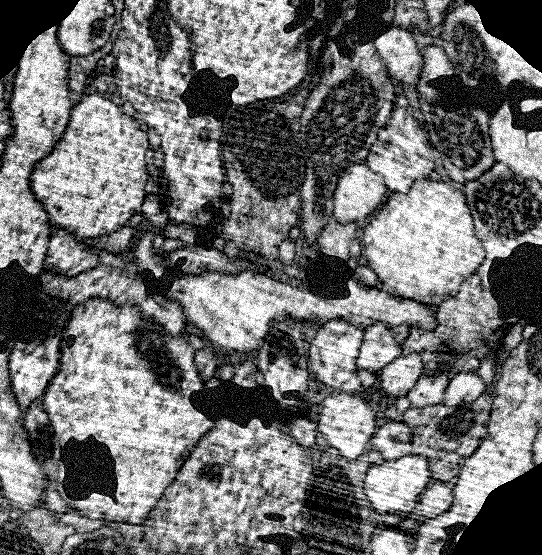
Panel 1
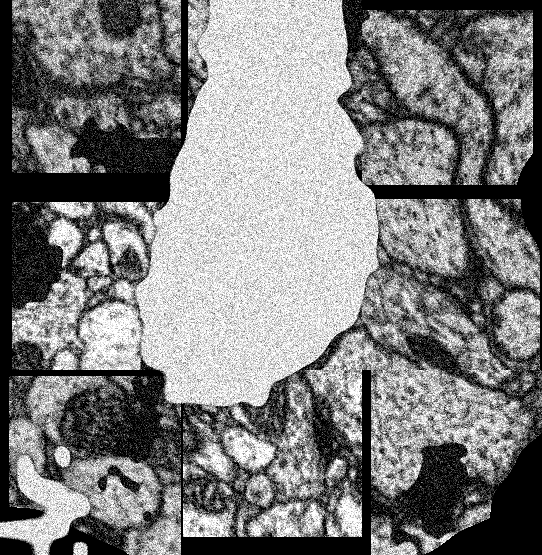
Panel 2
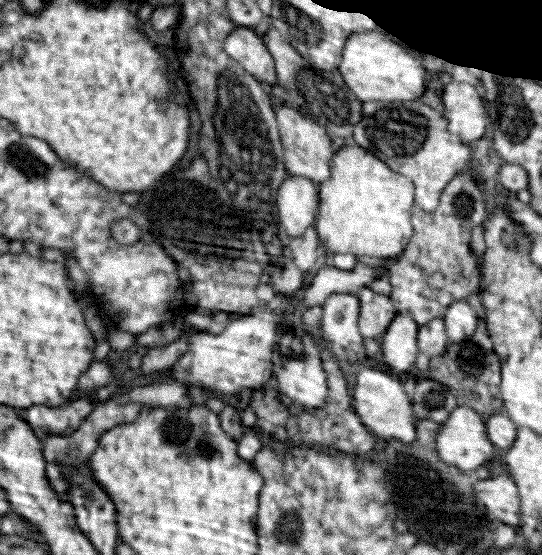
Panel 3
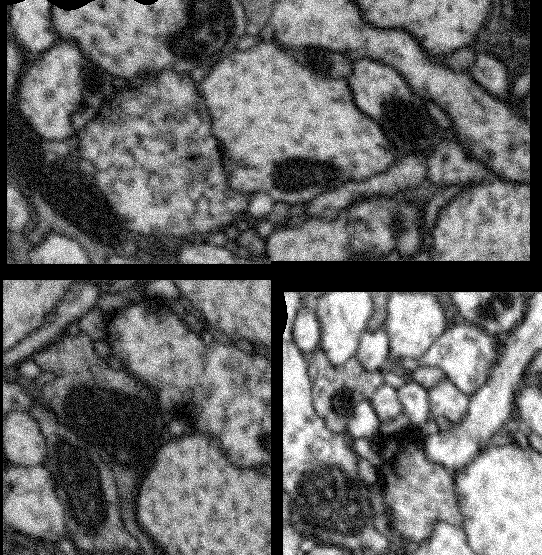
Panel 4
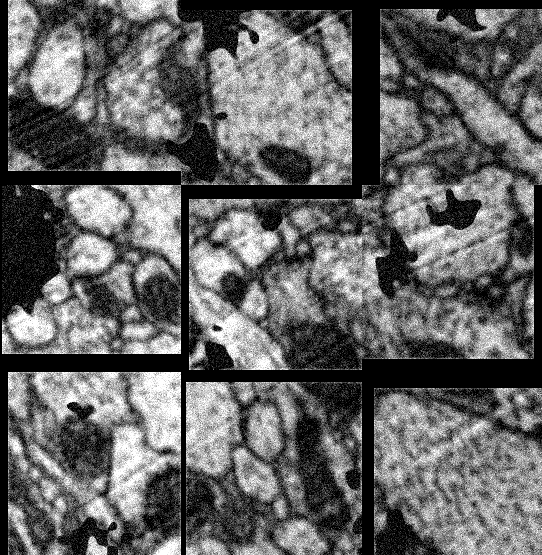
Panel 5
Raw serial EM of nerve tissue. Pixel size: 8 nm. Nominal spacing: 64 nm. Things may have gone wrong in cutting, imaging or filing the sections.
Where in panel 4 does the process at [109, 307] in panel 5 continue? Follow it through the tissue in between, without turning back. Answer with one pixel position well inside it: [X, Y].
[445, 398]

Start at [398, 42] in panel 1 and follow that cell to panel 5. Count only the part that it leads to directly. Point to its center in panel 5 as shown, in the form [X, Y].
[300, 537]

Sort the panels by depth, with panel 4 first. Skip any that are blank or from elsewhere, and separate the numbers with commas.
4, 1, 3, 2, 5

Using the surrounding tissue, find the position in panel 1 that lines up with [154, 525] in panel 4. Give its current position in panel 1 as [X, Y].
[292, 61]

